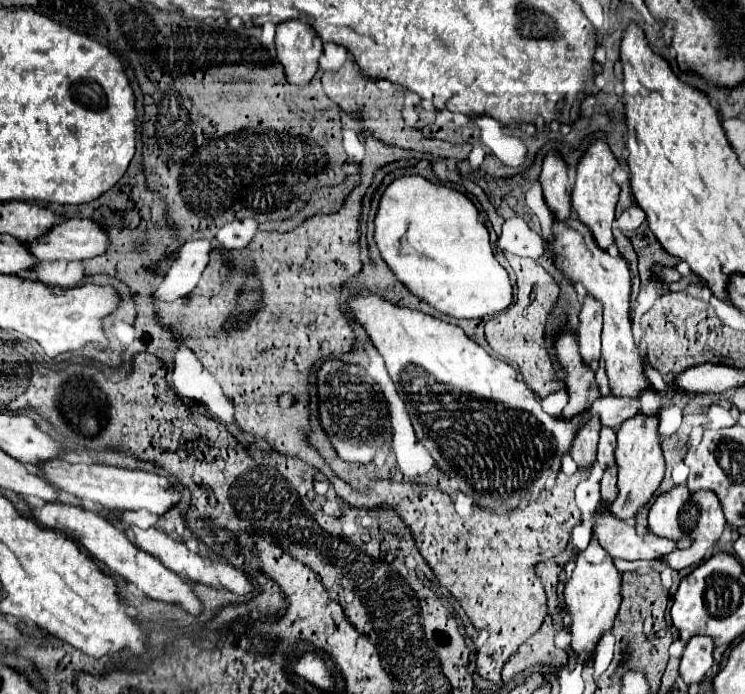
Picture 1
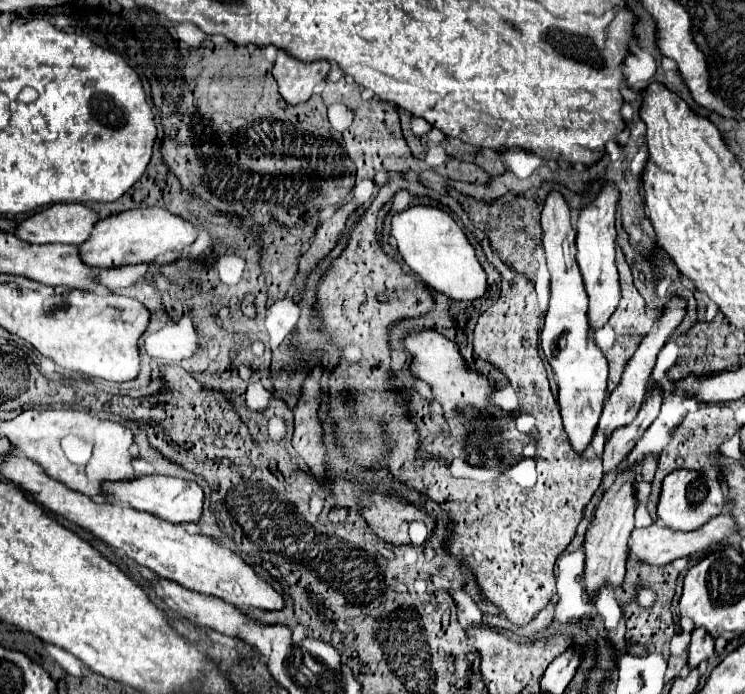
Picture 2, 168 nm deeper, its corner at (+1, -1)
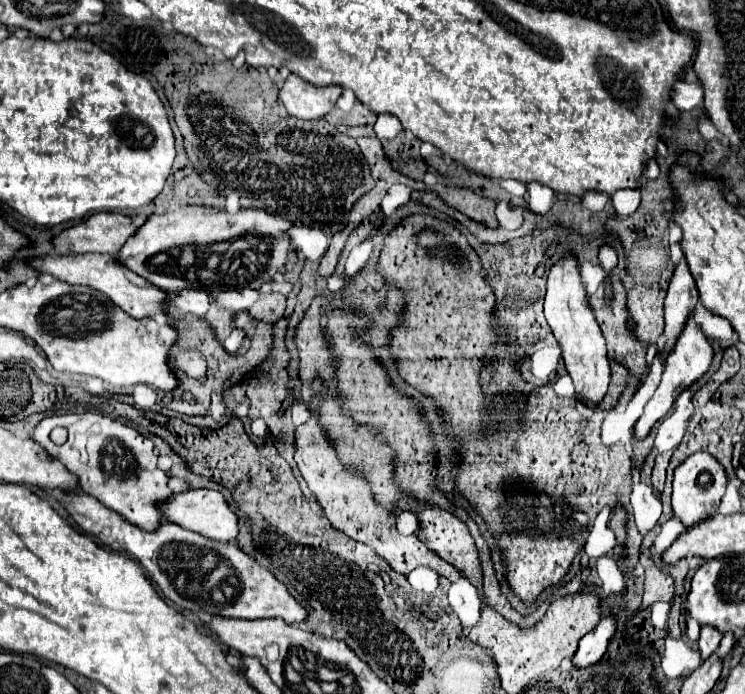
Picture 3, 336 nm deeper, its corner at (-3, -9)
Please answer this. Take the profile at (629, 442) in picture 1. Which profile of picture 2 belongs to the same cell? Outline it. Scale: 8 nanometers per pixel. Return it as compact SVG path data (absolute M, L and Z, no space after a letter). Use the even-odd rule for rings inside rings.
M632 472L620 474L614 484L606 490L600 506L596 508L596 516L586 532L584 552L586 552L586 564L584 564L584 588L590 596L598 594L598 588L602 584L620 586L624 580L624 566L628 558L628 538L634 528L634 512L636 512L636 490L632 480Z

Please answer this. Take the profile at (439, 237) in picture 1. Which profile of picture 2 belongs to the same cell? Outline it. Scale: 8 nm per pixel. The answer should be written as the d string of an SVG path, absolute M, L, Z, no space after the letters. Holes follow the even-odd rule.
M412 206L400 214L392 216L392 238L396 238L398 252L402 260L410 266L410 270L422 278L430 288L446 294L450 300L456 302L472 302L478 300L486 294L486 274L476 258L474 246L466 240L466 234L458 228L458 224L452 220L448 212L442 208L432 208L432 206Z

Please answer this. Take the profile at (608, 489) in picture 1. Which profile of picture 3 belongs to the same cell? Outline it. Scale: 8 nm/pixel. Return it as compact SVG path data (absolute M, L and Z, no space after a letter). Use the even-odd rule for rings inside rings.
M690 316L690 320L688 320L688 324L684 326L684 330L682 330L682 334L680 334L680 338L678 338L678 342L676 342L672 354L670 354L668 360L666 360L666 368L664 368L662 380L660 380L656 392L654 392L652 398L646 402L644 414L638 418L638 422L636 422L636 426L634 426L634 436L636 436L638 440L642 440L642 438L646 438L646 436L650 434L652 426L654 426L660 418L664 418L664 416L670 412L670 408L674 406L674 402L676 402L676 398L682 394L682 390L686 390L688 386L692 386L692 384L708 370L710 362L712 362L712 346L710 346L710 342L708 342L708 338L700 332L700 328L694 324L692 316Z

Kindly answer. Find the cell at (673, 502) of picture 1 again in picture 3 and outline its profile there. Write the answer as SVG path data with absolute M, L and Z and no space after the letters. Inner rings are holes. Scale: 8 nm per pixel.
M696 452L686 462L682 462L674 472L674 492L672 492L672 512L686 526L692 528L718 512L720 498L726 492L726 472L722 464L708 452Z

